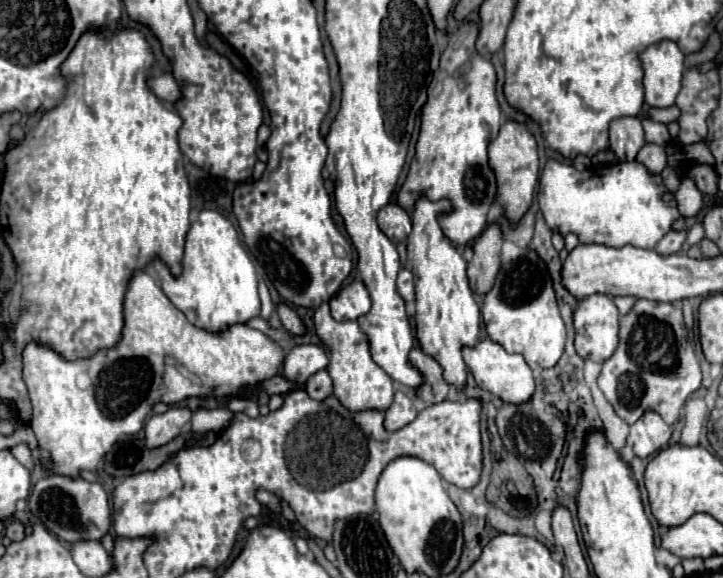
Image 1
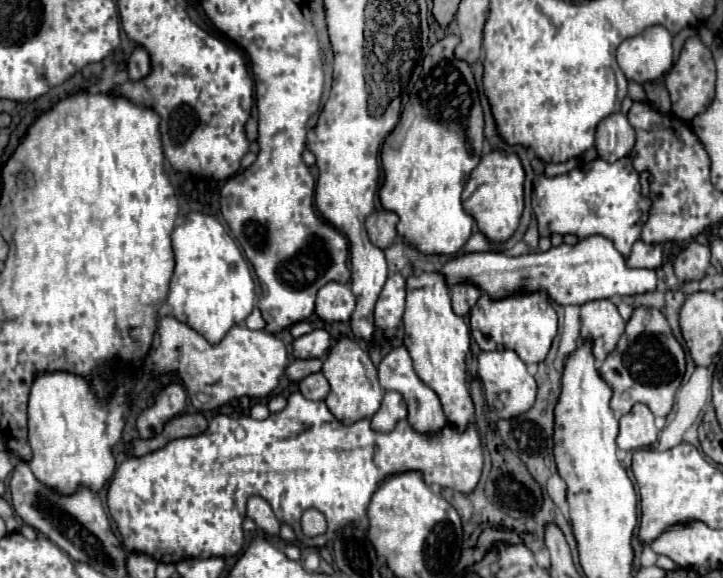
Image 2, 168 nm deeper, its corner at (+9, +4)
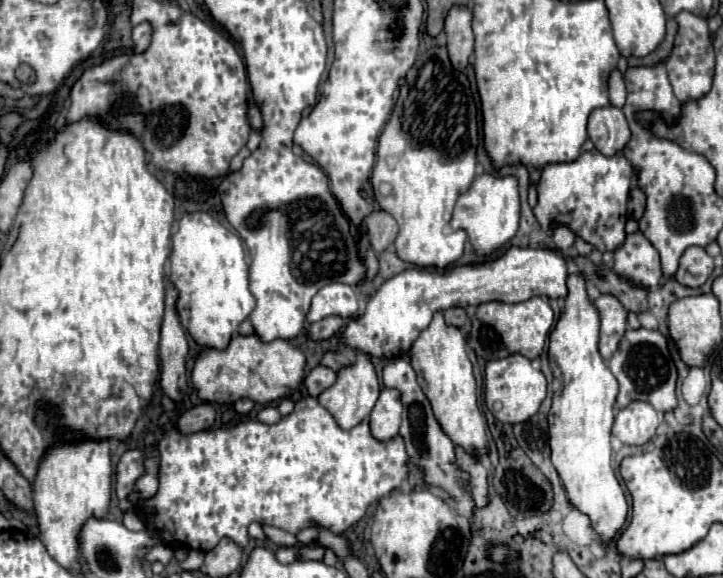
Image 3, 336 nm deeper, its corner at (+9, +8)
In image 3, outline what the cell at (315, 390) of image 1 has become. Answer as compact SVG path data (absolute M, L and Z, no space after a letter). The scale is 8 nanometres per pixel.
M317 366L313 368L307 376L305 376L305 390L309 396L319 396L321 392L325 392L327 388L331 388L335 382L335 372L331 368L325 366Z

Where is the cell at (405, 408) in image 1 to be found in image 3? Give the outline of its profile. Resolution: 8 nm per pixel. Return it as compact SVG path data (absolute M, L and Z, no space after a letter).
M383 388L371 412L371 434L377 440L389 440L399 432L401 394L395 388Z

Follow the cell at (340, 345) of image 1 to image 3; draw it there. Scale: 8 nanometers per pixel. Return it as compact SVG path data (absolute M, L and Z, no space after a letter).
M355 352L353 364L347 366L347 368L341 368L337 372L335 384L331 388L327 388L317 400L331 412L331 416L335 418L335 422L341 428L349 430L349 428L357 426L361 420L365 420L371 414L377 398L379 398L379 378L375 374L375 368L373 368L373 364L371 364L367 354Z

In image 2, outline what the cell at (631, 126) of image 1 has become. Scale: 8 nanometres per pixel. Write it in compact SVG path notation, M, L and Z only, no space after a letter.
M615 112L601 120L595 130L595 148L603 160L619 160L629 156L635 144L635 132L625 114Z

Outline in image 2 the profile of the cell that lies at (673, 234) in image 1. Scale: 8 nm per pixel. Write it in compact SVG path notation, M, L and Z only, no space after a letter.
M637 240L631 254L627 256L627 264L629 268L661 268L663 248L659 244L645 244L643 240Z

